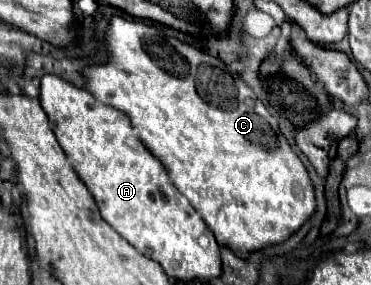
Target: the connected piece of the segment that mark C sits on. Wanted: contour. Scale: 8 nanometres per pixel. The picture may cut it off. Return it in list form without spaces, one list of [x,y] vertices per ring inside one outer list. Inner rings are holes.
[[[113,16],[111,18],[111,26],[107,30],[107,42],[109,42],[109,54],[111,54],[111,60],[109,64],[105,66],[91,66],[91,68],[85,68],[83,76],[87,80],[87,90],[97,98],[101,100],[103,104],[109,104],[121,112],[125,112],[133,126],[137,128],[137,134],[141,136],[141,140],[145,142],[145,146],[153,152],[153,156],[157,156],[163,166],[167,168],[175,188],[191,202],[191,206],[203,216],[203,220],[207,222],[207,226],[213,230],[217,242],[225,248],[229,248],[231,252],[235,252],[239,258],[247,260],[247,256],[251,252],[257,252],[257,250],[263,250],[265,246],[275,246],[275,244],[283,244],[291,234],[295,234],[317,210],[317,204],[315,204],[315,188],[313,188],[313,182],[303,166],[303,162],[299,160],[299,156],[293,152],[289,140],[281,134],[279,130],[279,124],[277,124],[277,118],[265,108],[265,104],[255,96],[255,92],[235,74],[229,72],[227,64],[223,64],[221,60],[209,56],[207,52],[201,52],[177,38],[171,38],[167,34],[163,34],[161,28],[157,28],[155,24],[149,24],[149,22],[141,22],[141,20],[125,20],[125,18],[119,18],[119,16]]]

